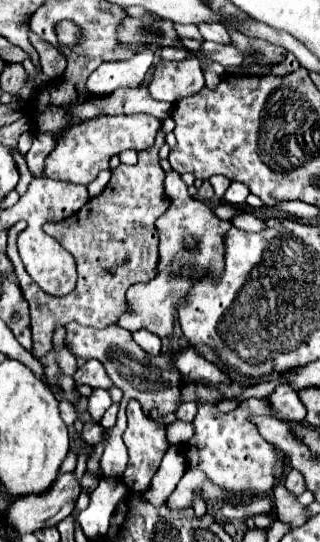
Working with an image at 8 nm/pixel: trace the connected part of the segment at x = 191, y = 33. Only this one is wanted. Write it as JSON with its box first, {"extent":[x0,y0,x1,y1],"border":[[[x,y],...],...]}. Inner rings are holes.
{"extent":[174,23,204,43],"border":[[[174,23],[174,28],[178,32],[179,37],[182,38],[194,38],[200,43],[204,42],[196,25],[182,25]]]}

